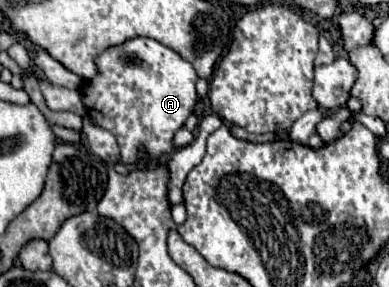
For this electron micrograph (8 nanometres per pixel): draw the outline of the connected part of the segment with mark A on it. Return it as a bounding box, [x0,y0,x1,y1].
[84,37,196,163]

